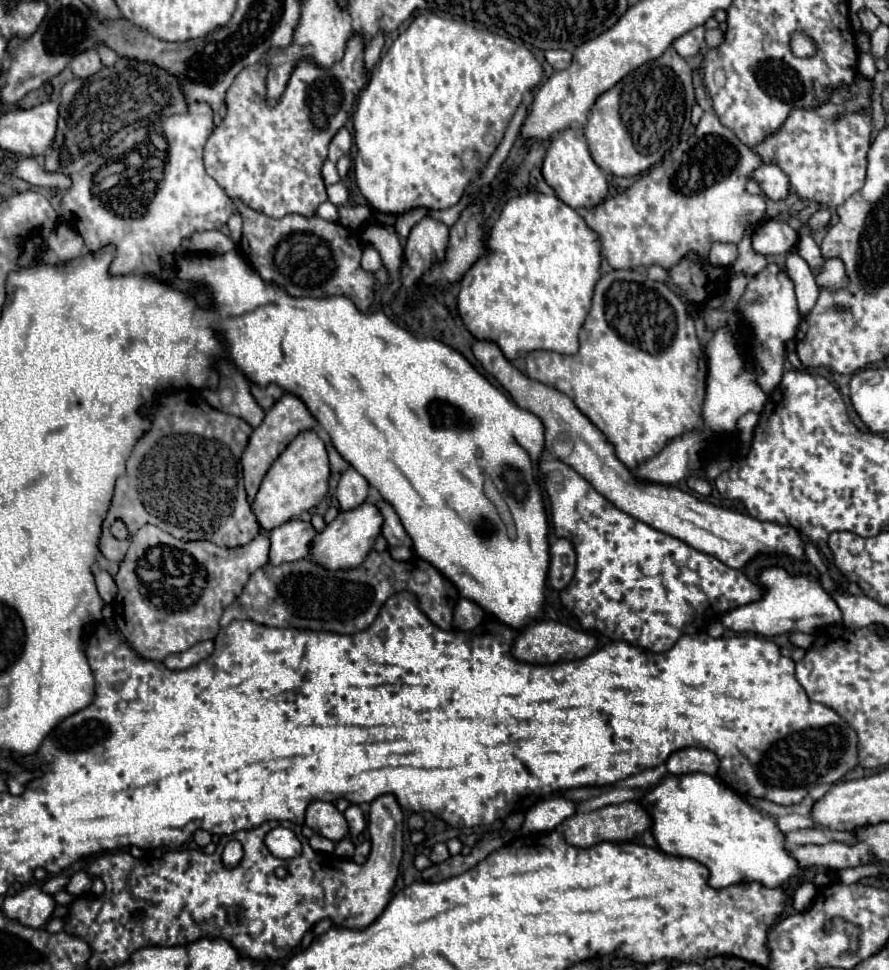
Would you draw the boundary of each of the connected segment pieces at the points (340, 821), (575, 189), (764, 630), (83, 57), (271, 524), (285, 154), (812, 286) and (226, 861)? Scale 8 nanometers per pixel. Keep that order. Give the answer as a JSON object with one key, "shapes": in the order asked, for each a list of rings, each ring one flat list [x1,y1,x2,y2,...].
{"shapes":[[[320,800,310,802,306,808,306,826,308,824,316,834,334,842,340,842,342,838,348,836,346,818,332,802,320,802]],[[566,128,560,136,556,136,552,140,552,144,546,150,544,156,544,166,542,166,542,176,546,180,548,186,554,188,556,196,572,206,572,208,592,208,596,204,600,204,606,194,608,194,608,182,604,172,594,164,590,152,588,152,588,144,586,138,580,130,576,128]],[[768,568,760,574,760,584,764,586,764,596,760,600,726,612,726,622,722,616,722,624,726,624,726,628,730,628,734,632,752,632,752,634,760,634,760,636,776,636,776,634,784,634,784,632,808,632,808,634,812,634,816,628,830,626,830,624,842,624,842,612,836,606,834,598,822,588,822,584,818,580,814,580,810,576,790,576,782,568]],[[82,52,82,54,74,56,74,60,70,62,70,70,74,72,76,78,88,78,88,76,96,74,100,68,102,68,102,64,100,64,98,52]],[[304,430,296,436,296,440,288,444,288,448,270,466,256,494,252,510,258,516,260,526,272,530,278,524,284,524,300,516,304,510,318,506,328,492,328,482,330,482,330,462,326,446,322,438,316,434,316,430]],[[352,34,352,36,346,40,346,48,344,48,342,60,336,62,336,64,332,64,330,68,320,68,316,62,312,62,312,60,308,60,308,58,298,60,296,66,294,66,294,70,292,70,292,74,290,74,290,80,288,80,288,84,286,84,286,90,284,90,282,96,278,98,276,106,270,106,268,100,266,100,266,74,268,74,268,66,266,66,266,62,260,62,260,64,254,64,254,66,244,68,244,70,236,76,234,84,232,84,232,86,228,88,228,92,226,92,226,116,222,118,220,126,214,128,212,136,208,138,208,142,206,142,206,146,204,146,204,166,206,166,206,172,224,188,224,192,226,192,230,198,236,198,236,200,244,202,248,208,252,208,252,210,256,210,256,212,262,212,262,214,266,214,266,216,270,216,270,218,282,218,282,216,286,216,286,214,300,214,300,216,310,218,310,216,316,214,318,204,322,204,322,202,328,200,328,196,326,196,326,186,324,186,324,180,322,180,322,164,324,164,326,158,328,158,328,144,330,144,330,140,336,136,336,132,348,122,350,112,352,112,352,106,354,106,354,102,356,102,356,96,360,94,360,90,362,90,364,84,366,84,366,76,364,76,364,38,362,38,362,34]],[[788,252,786,254,786,272,788,272,790,280,794,282,800,312,810,312,810,308,814,308,818,294,820,294,820,288,814,280,810,266,796,252]],[[230,840,222,852,222,864,226,868,236,868,240,864,244,856,244,850,242,850,242,844,238,840]]]}

